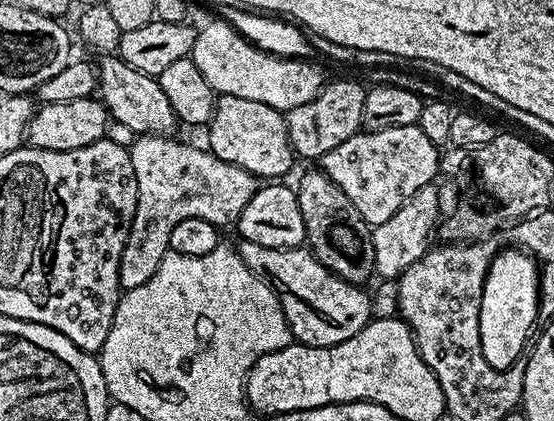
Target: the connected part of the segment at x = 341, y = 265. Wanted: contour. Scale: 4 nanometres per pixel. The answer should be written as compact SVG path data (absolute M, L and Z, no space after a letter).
M323 171L304 172L300 184L295 185L298 207L302 210L302 222L306 222L304 235L307 247L322 266L326 266L336 276L360 278L371 271L370 225L354 210L354 202L342 194L338 185L325 176Z

